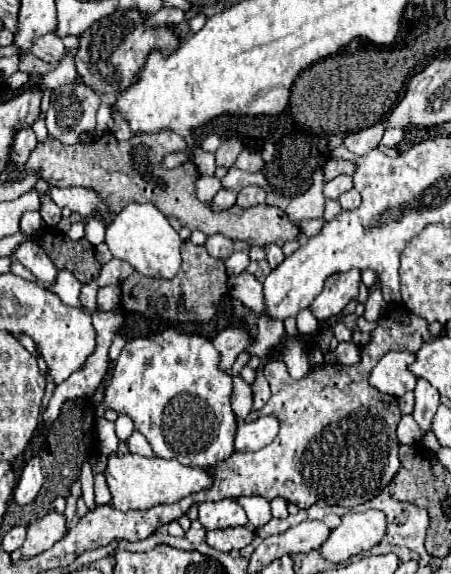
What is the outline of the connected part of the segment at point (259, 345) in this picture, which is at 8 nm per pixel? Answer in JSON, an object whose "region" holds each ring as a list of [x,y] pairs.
{"region":[[[269,318],[267,324],[259,324],[259,338],[247,350],[251,352],[251,356],[265,358],[267,352],[283,340],[283,336],[285,336],[283,322]]]}

